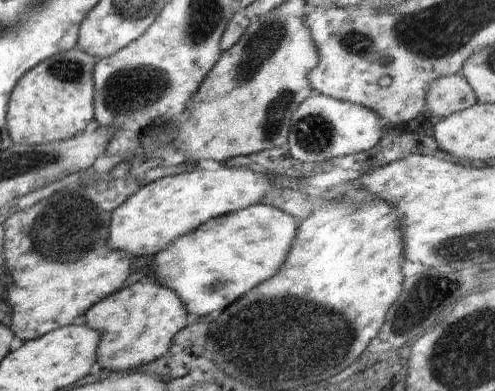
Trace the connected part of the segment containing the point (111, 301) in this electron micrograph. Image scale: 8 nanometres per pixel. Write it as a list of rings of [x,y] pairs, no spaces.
[[[152,278],[146,283],[138,281],[127,288],[114,291],[93,304],[84,315],[85,325],[101,334],[97,362],[102,369],[111,372],[130,372],[158,360],[169,351],[176,334],[191,319],[180,297]]]

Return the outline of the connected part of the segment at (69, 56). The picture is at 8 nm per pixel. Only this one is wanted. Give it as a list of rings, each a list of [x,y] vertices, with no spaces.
[[[78,48],[56,53],[31,68],[12,89],[7,129],[13,143],[41,145],[79,135],[95,119],[93,70],[99,58]]]

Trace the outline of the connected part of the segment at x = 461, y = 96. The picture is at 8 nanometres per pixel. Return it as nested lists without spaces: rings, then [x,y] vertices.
[[[460,74],[440,77],[431,82],[426,93],[426,110],[445,118],[478,102],[472,87]]]

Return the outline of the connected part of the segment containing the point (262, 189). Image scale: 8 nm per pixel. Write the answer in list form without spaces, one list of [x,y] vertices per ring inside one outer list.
[[[224,164],[218,170],[198,169],[171,175],[140,186],[110,213],[107,243],[128,255],[156,254],[179,236],[210,219],[258,204],[272,188],[267,172]]]

